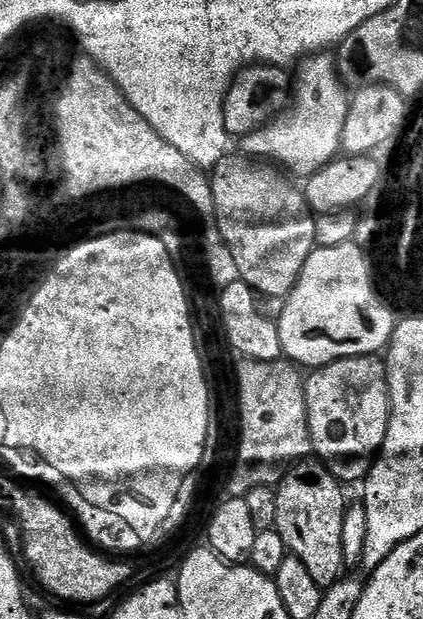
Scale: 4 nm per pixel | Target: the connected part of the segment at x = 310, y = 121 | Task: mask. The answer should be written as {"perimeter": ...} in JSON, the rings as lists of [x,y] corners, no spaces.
{"perimeter":[[[324,51],[306,58],[298,69],[299,74],[293,77],[293,107],[280,113],[274,121],[248,133],[242,138],[241,149],[252,159],[274,163],[288,174],[296,173],[301,179],[308,179],[340,156],[349,89],[344,85],[336,58],[330,52]]]}

